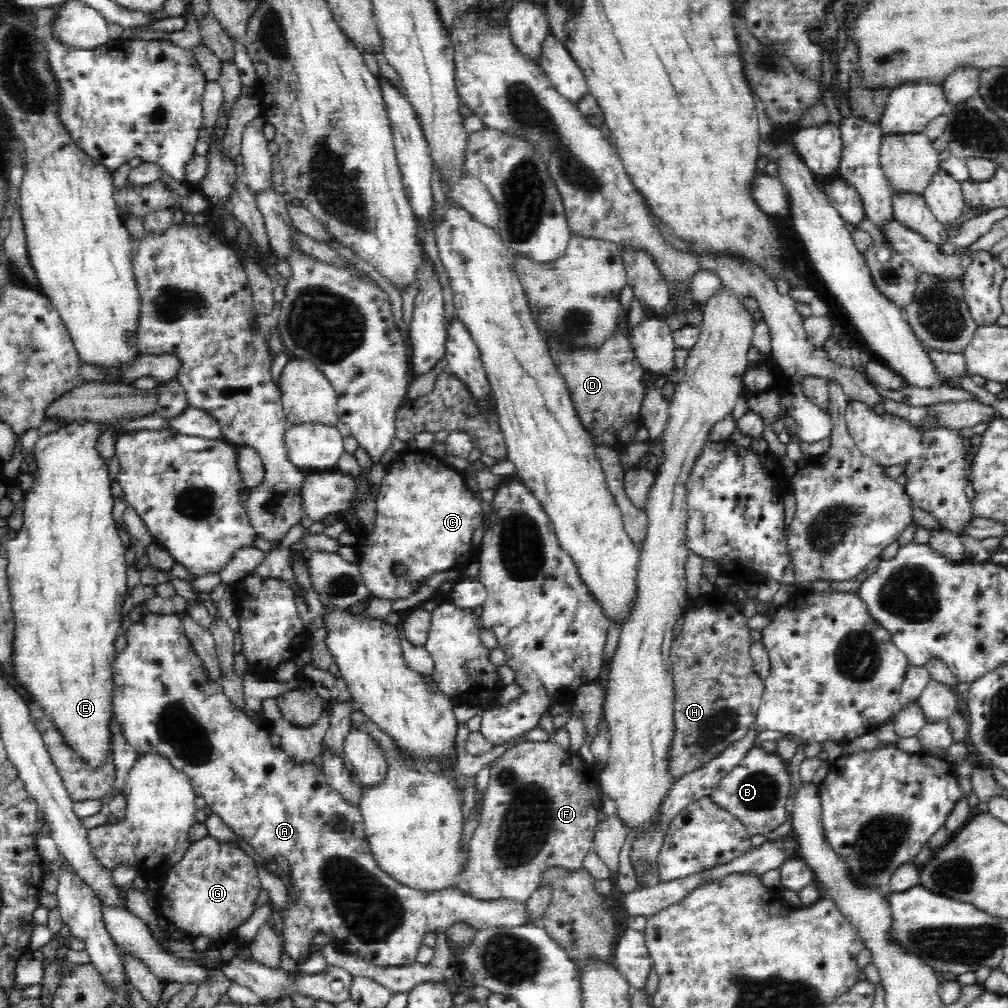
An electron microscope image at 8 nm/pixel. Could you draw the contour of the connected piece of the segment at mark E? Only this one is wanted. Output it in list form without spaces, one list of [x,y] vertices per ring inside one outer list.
[[[82,421],[82,424],[72,422],[70,426],[59,428],[58,432],[47,434],[40,437],[36,443],[36,466],[38,466],[38,476],[33,478],[32,485],[34,490],[24,494],[24,528],[17,532],[14,540],[6,540],[7,546],[7,579],[9,584],[9,596],[11,599],[11,609],[14,613],[14,640],[12,640],[12,672],[18,684],[26,690],[32,702],[38,703],[42,710],[48,715],[50,721],[61,732],[62,739],[68,743],[70,749],[77,752],[85,761],[85,765],[92,771],[98,770],[103,765],[103,759],[107,752],[112,751],[113,733],[111,732],[111,722],[113,718],[113,694],[114,683],[112,681],[111,663],[114,662],[116,649],[114,642],[118,634],[122,632],[122,607],[124,606],[127,590],[126,583],[126,560],[124,559],[125,546],[116,534],[116,526],[112,520],[112,500],[111,482],[108,480],[108,470],[102,458],[98,456],[96,450],[96,440],[100,434],[100,424]]]

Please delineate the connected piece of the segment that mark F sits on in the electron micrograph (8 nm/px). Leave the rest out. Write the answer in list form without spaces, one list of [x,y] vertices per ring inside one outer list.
[[[555,738],[548,741],[526,741],[516,744],[494,761],[490,779],[485,788],[480,820],[469,840],[467,863],[459,875],[457,887],[475,899],[510,899],[525,903],[538,889],[546,869],[559,867],[578,870],[584,857],[594,848],[596,814],[601,811],[599,774],[594,765],[577,759],[562,748]]]

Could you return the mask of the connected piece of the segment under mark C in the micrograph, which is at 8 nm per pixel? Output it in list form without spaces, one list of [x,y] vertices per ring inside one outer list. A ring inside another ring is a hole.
[[[411,449],[400,454],[395,464],[391,468],[388,468],[386,476],[384,476],[382,487],[380,488],[380,495],[375,501],[377,503],[378,512],[376,525],[378,526],[374,528],[374,532],[370,532],[370,534],[368,534],[367,531],[363,537],[358,537],[358,543],[355,545],[356,551],[359,554],[359,569],[361,575],[363,576],[364,582],[366,583],[366,587],[368,587],[368,591],[370,591],[372,594],[372,598],[378,597],[393,601],[407,598],[423,584],[422,580],[426,580],[426,577],[430,576],[431,574],[449,571],[450,569],[458,569],[462,571],[470,563],[470,554],[472,554],[472,550],[476,548],[472,544],[472,536],[474,531],[481,526],[482,522],[484,522],[484,513],[480,507],[480,502],[474,498],[474,492],[472,492],[472,490],[470,490],[467,486],[466,480],[464,480],[462,473],[451,468],[443,471],[433,471],[428,470],[428,468],[434,468],[434,466],[432,466],[432,463],[430,463],[429,460],[424,458],[423,452]],[[394,562],[399,562],[400,564],[407,566],[407,577],[391,576],[390,568],[392,568],[392,564],[394,564]]]

